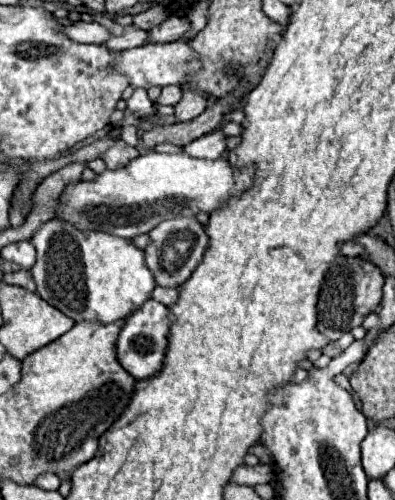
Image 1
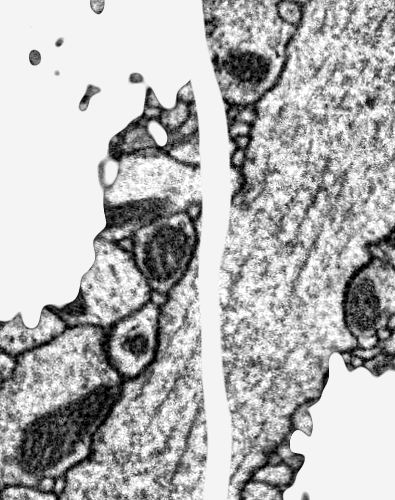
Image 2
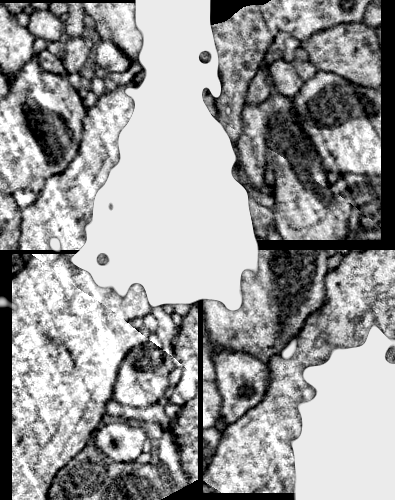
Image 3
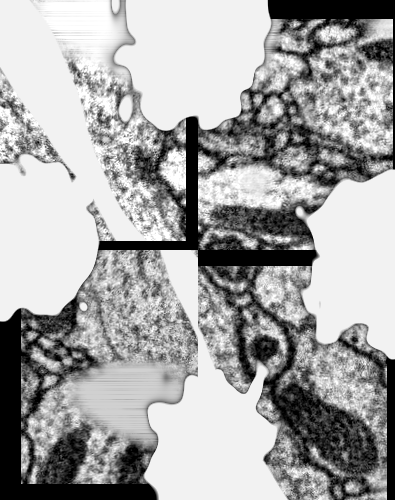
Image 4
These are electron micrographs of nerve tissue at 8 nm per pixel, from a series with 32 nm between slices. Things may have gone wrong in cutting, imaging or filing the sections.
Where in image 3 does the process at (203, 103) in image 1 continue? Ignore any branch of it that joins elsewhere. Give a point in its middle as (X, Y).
(76, 52)

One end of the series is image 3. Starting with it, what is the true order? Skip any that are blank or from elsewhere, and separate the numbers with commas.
3, 2, 4, 1

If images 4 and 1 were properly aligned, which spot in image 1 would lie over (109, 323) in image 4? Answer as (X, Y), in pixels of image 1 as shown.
(285, 326)

